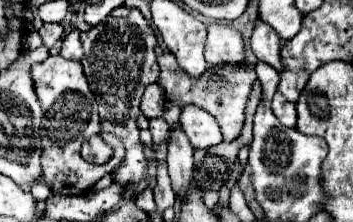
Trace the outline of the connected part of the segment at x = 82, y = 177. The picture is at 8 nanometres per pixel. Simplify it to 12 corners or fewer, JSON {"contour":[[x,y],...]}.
{"contour":[[80,61],[32,65],[42,103],[42,171],[54,193],[84,195],[124,157],[80,155],[98,135]]}

